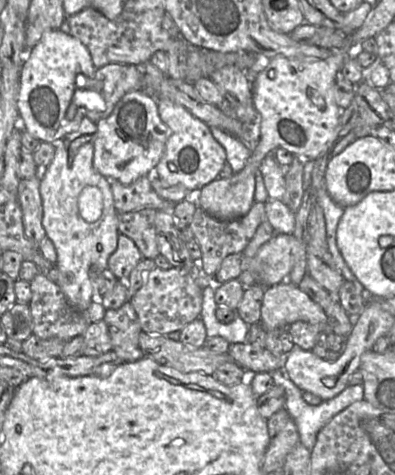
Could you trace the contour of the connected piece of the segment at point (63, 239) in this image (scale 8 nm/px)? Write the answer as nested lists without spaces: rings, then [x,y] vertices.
[[[63,140],[52,143],[55,147],[51,163],[42,169],[40,196],[42,226],[52,241],[59,270],[58,285],[69,304],[85,312],[93,300],[94,280],[108,268],[108,258],[118,243],[118,213],[114,206],[110,180],[93,167],[93,142],[81,145],[77,151],[66,147]]]

